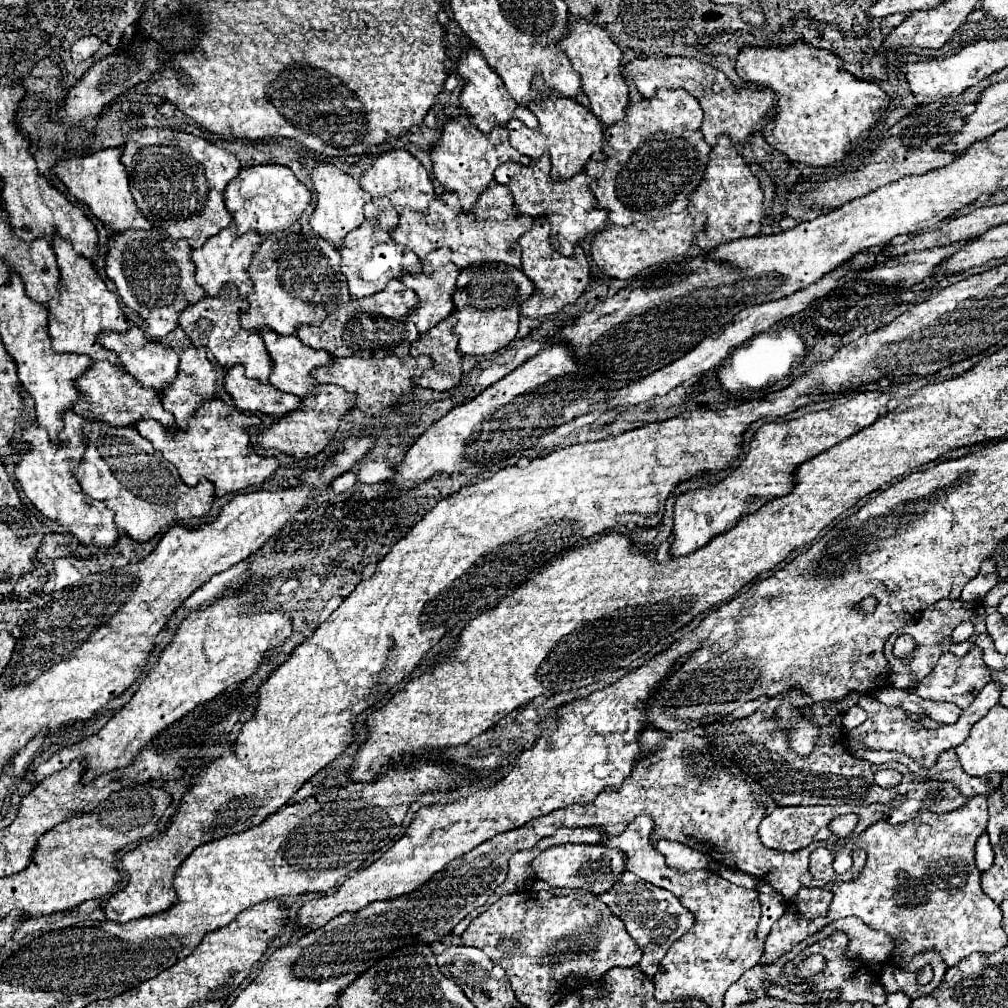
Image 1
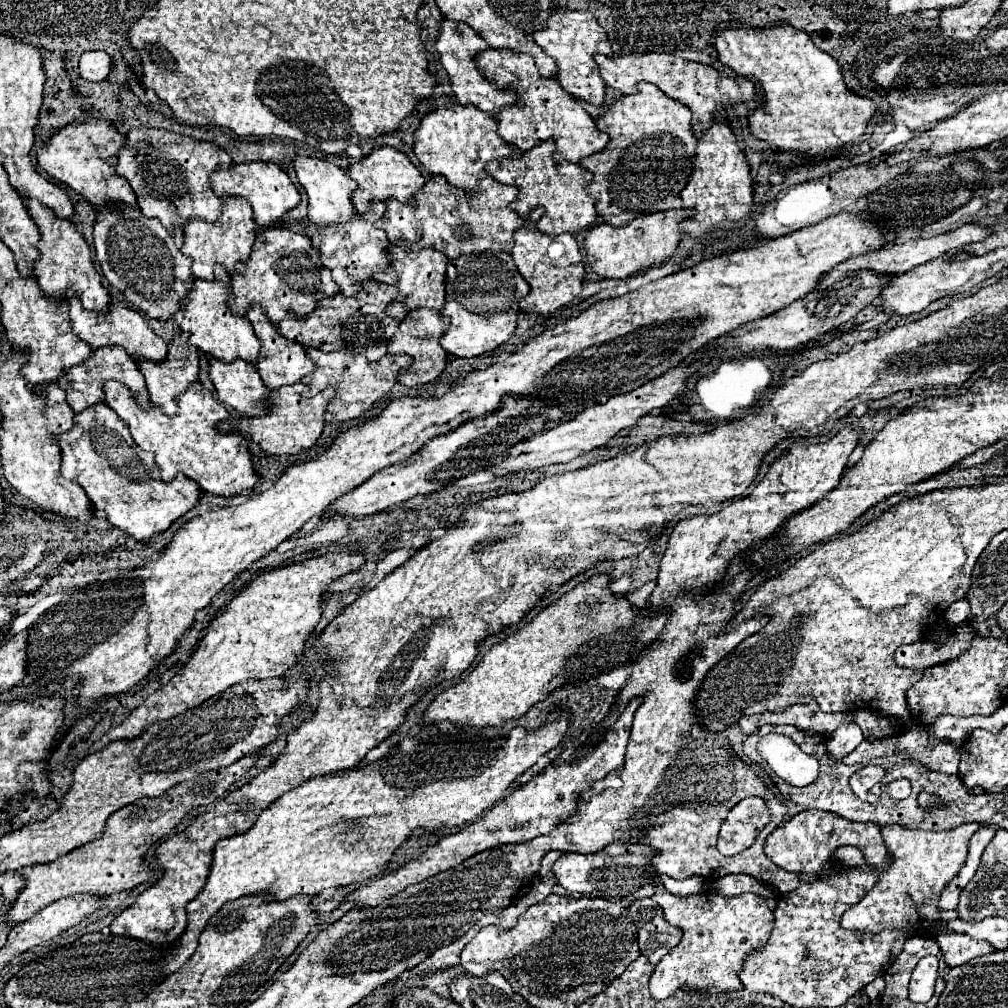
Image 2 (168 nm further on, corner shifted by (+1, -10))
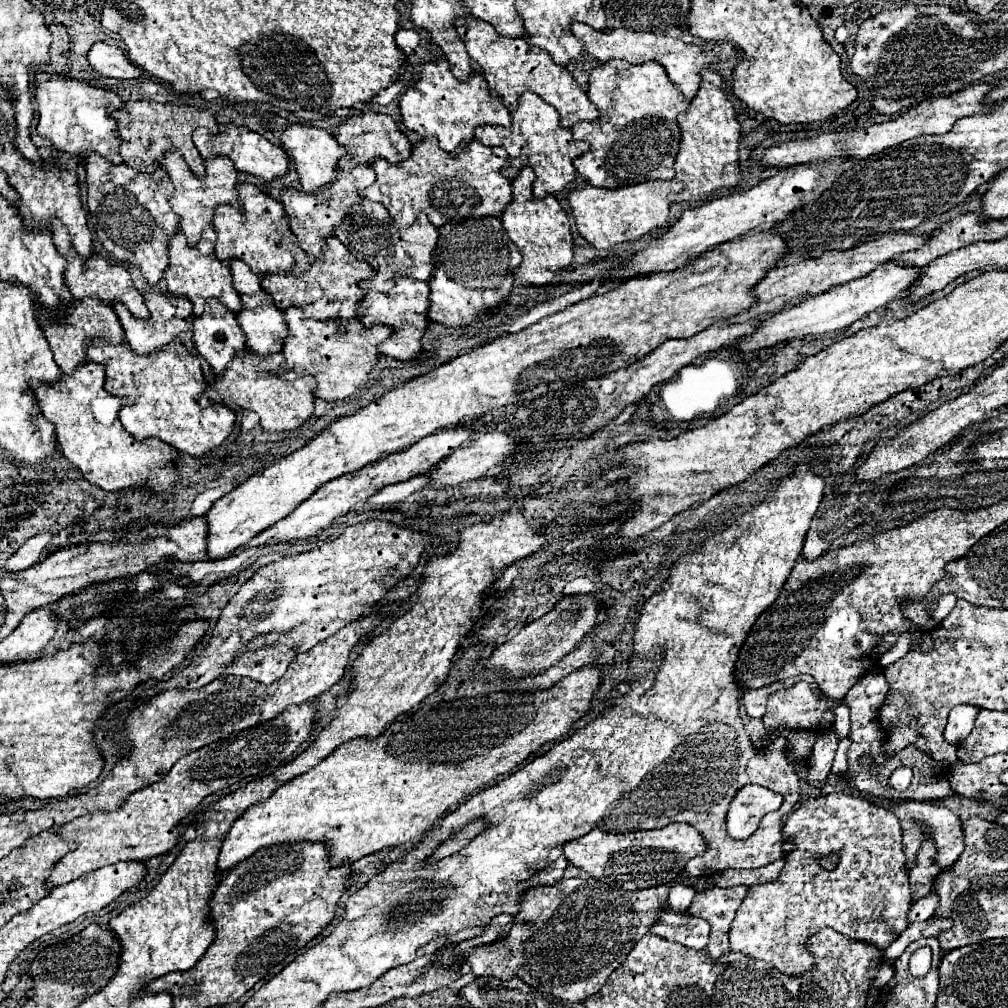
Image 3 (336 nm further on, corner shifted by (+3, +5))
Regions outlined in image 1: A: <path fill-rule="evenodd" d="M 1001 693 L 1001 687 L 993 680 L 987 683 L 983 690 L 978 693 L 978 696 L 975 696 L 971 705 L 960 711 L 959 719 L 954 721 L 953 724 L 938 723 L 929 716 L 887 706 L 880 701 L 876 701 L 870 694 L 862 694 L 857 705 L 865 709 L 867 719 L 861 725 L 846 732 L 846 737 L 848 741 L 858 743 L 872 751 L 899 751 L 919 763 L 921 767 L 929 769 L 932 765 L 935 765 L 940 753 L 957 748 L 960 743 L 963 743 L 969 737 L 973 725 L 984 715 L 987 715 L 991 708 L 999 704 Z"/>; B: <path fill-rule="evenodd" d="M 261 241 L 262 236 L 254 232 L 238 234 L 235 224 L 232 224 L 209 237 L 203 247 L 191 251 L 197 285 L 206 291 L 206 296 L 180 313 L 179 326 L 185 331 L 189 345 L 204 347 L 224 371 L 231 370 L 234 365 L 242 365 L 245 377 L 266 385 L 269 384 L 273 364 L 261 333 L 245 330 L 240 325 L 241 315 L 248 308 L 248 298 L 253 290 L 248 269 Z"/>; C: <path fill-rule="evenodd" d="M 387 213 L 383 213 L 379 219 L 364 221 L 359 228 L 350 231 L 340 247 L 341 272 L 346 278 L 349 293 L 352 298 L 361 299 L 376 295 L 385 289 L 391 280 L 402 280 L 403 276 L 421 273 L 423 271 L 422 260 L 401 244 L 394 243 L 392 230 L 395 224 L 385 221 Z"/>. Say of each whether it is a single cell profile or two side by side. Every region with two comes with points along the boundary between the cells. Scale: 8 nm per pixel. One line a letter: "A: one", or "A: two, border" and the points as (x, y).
A: one
B: two, border (206, 296), (215, 297), (231, 283), (235, 287), (236, 296), (239, 299), (247, 300)
C: one

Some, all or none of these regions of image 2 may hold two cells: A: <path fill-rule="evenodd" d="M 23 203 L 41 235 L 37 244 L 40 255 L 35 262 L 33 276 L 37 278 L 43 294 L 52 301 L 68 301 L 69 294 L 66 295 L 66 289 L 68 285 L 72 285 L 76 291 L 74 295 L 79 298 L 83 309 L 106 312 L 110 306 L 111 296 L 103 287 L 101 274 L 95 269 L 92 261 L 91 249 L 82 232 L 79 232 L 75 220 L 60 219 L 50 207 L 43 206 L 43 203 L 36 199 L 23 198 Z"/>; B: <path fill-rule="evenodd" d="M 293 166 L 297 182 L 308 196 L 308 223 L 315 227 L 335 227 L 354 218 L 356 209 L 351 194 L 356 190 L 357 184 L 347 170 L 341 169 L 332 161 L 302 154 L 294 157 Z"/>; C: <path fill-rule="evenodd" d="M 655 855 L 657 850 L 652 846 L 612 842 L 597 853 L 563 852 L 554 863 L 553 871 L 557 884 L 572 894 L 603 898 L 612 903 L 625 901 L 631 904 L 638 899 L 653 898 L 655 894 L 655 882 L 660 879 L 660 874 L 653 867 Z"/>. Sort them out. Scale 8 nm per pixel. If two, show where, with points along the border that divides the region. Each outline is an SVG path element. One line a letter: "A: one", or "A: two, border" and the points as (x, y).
A: one
B: one
C: one

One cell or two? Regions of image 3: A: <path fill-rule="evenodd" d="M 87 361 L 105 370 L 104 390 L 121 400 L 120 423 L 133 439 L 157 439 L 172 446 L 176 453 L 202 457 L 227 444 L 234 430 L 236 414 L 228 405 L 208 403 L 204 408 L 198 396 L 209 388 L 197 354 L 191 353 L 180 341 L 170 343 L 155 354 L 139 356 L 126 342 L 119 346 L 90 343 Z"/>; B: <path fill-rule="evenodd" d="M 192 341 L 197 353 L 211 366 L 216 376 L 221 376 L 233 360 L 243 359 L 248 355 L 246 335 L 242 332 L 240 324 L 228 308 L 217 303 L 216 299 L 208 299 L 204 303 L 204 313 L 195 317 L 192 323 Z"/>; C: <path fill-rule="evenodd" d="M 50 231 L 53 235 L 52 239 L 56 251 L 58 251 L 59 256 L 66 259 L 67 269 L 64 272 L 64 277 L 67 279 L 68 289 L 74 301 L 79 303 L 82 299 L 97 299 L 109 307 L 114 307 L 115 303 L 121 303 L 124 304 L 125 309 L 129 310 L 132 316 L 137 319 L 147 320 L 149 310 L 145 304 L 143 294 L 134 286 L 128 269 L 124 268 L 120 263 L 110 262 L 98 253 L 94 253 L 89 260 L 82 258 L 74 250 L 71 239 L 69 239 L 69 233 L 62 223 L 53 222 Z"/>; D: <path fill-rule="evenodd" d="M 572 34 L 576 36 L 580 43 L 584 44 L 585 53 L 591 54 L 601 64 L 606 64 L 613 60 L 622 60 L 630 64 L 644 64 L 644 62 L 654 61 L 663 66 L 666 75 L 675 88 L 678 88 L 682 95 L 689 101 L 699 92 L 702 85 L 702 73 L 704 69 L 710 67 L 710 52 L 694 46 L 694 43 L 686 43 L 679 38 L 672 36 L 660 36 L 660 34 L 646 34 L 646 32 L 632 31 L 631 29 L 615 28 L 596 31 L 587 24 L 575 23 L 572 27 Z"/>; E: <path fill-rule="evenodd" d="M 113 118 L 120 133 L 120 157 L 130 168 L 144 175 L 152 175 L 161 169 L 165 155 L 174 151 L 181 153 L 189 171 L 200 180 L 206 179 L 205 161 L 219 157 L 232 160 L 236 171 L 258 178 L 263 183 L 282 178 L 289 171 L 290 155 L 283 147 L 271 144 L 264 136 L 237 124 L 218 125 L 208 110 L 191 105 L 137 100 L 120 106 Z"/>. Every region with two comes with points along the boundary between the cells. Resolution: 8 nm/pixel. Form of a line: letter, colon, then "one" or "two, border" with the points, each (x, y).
A: one
B: one
C: one
D: one
E: two, border (219, 125), (217, 132), (200, 126), (192, 133), (194, 145), (204, 161)

